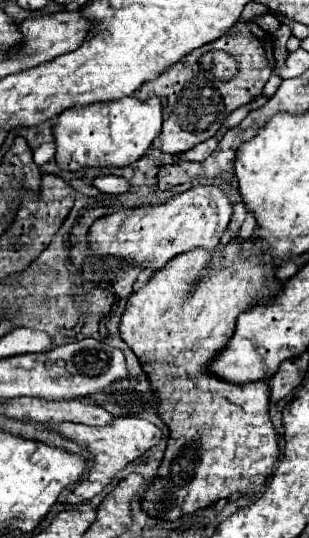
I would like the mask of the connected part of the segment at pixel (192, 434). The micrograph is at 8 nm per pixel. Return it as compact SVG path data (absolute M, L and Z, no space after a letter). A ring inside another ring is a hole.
M231 240L215 252L191 250L169 260L167 266L153 274L153 278L131 298L121 316L119 332L121 340L137 354L155 396L159 396L159 418L169 426L169 442L163 454L163 462L145 494L139 498L141 510L165 522L175 522L185 514L193 514L201 508L209 508L219 500L229 500L231 494L253 494L265 478L271 474L277 460L277 434L269 420L269 386L267 382L249 382L243 386L229 384L205 372L211 358L223 350L231 340L237 316L259 302L271 302L281 284L275 280L275 268L269 264L273 258L259 248L255 240L241 242ZM249 244L253 256L243 260L241 250Z

